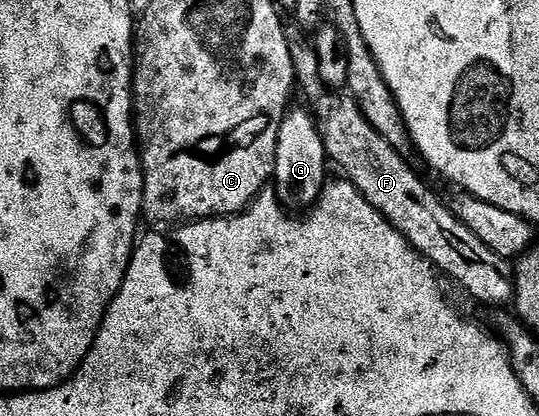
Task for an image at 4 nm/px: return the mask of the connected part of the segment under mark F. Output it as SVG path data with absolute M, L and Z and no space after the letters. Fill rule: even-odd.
M295 45L293 51L296 82L300 87L300 94L310 101L308 106L318 122L318 131L324 140L327 159L333 165L335 162L346 173L343 174L345 181L351 182L364 196L364 200L372 204L372 208L379 210L410 241L410 247L434 265L439 275L447 279L450 277L456 285L463 286L478 302L487 302L490 306L509 307L514 300L514 271L511 263L507 259L496 256L496 252L492 252L492 248L488 248L484 240L478 239L473 232L468 232L468 228L464 228L464 224L456 217L453 209L447 203L445 206L434 195L433 188L426 186L425 180L402 159L403 151L388 144L388 140L384 140L384 136L380 136L380 132L376 132L376 128L368 124L354 98L324 84L318 71L318 58L309 45Z

